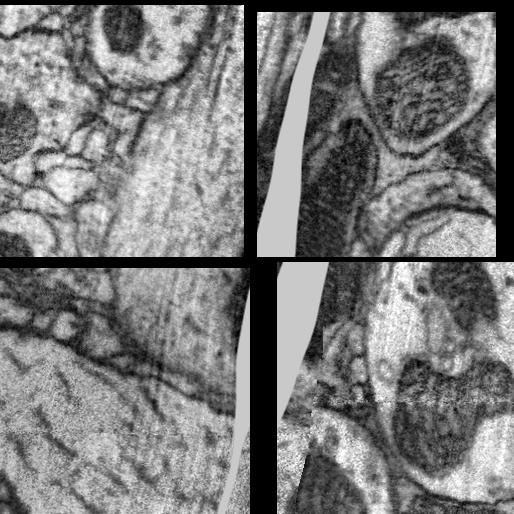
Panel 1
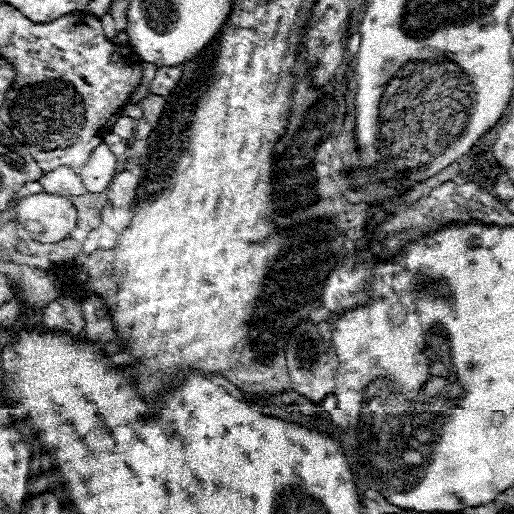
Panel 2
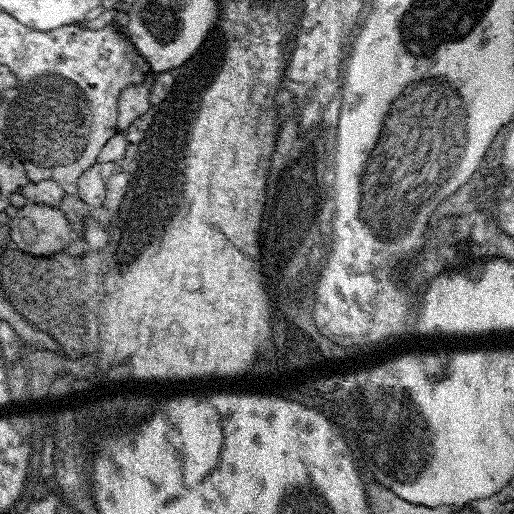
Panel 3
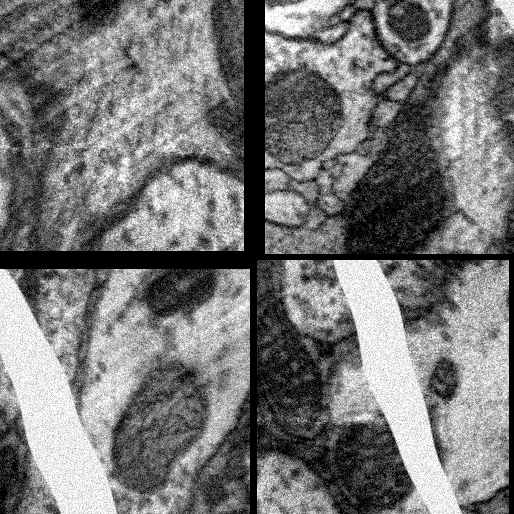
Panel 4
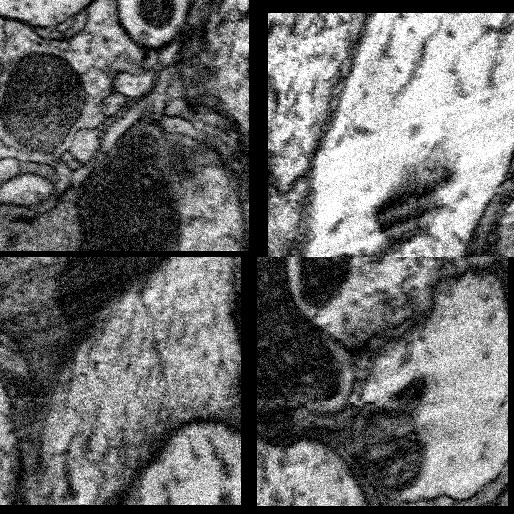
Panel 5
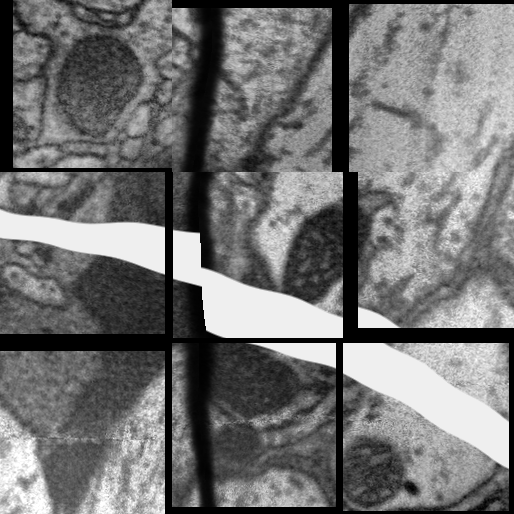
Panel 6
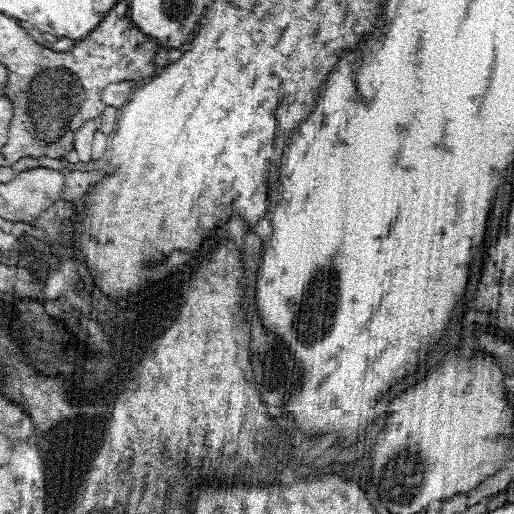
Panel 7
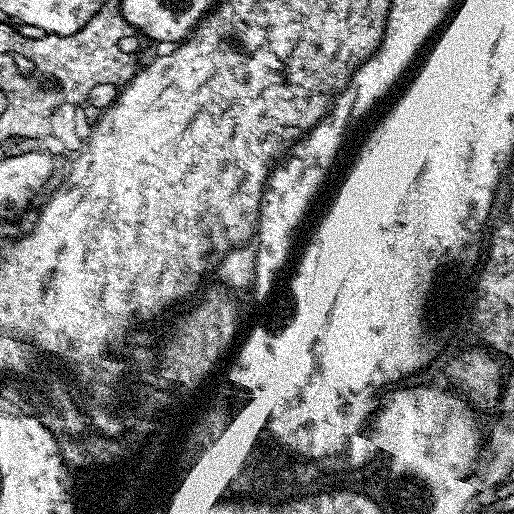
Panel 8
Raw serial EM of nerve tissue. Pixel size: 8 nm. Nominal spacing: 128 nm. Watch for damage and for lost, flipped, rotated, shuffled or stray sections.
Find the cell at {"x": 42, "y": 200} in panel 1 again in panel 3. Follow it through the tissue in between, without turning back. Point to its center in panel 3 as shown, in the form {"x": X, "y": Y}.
{"x": 47, "y": 192}

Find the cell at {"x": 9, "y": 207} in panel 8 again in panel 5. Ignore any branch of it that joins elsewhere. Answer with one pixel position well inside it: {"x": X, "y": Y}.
{"x": 29, "y": 190}

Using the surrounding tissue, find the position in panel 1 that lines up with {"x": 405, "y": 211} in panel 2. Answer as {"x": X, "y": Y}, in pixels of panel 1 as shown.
{"x": 398, "y": 209}

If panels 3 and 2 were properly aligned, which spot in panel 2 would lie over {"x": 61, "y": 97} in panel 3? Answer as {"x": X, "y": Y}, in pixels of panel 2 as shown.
{"x": 61, "y": 91}

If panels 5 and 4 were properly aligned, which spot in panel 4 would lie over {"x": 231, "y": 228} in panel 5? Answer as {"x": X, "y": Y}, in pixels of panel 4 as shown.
{"x": 494, "y": 235}

